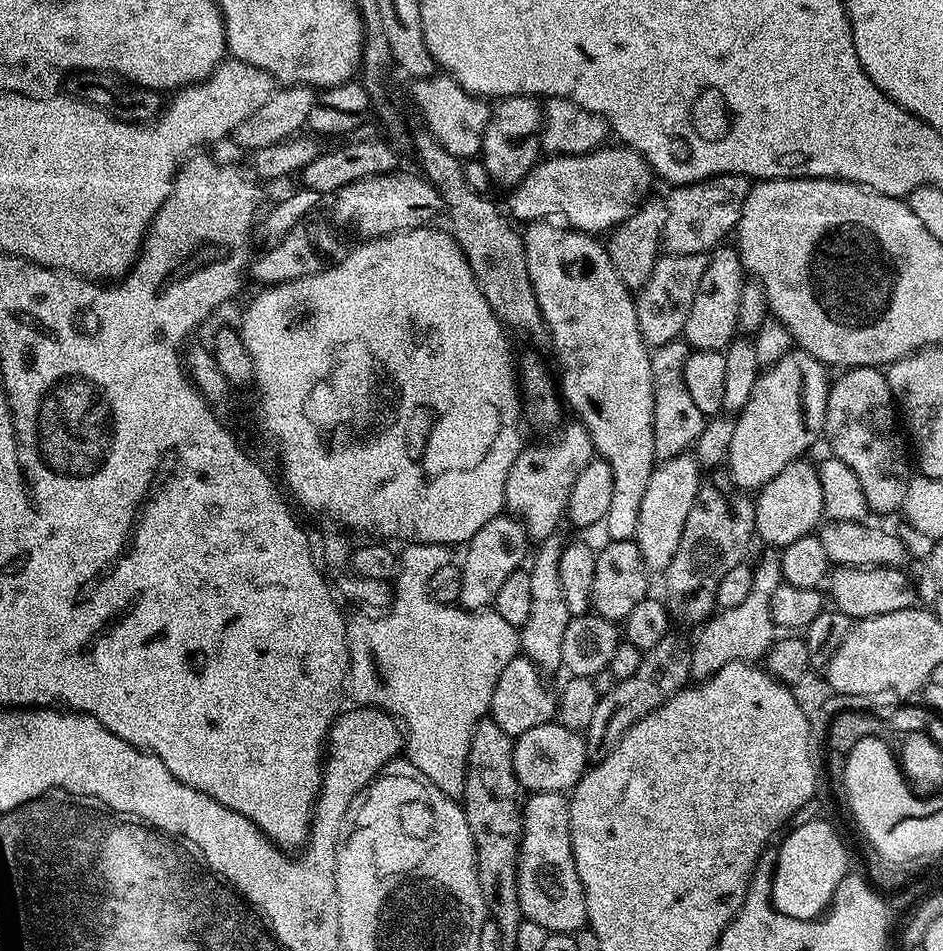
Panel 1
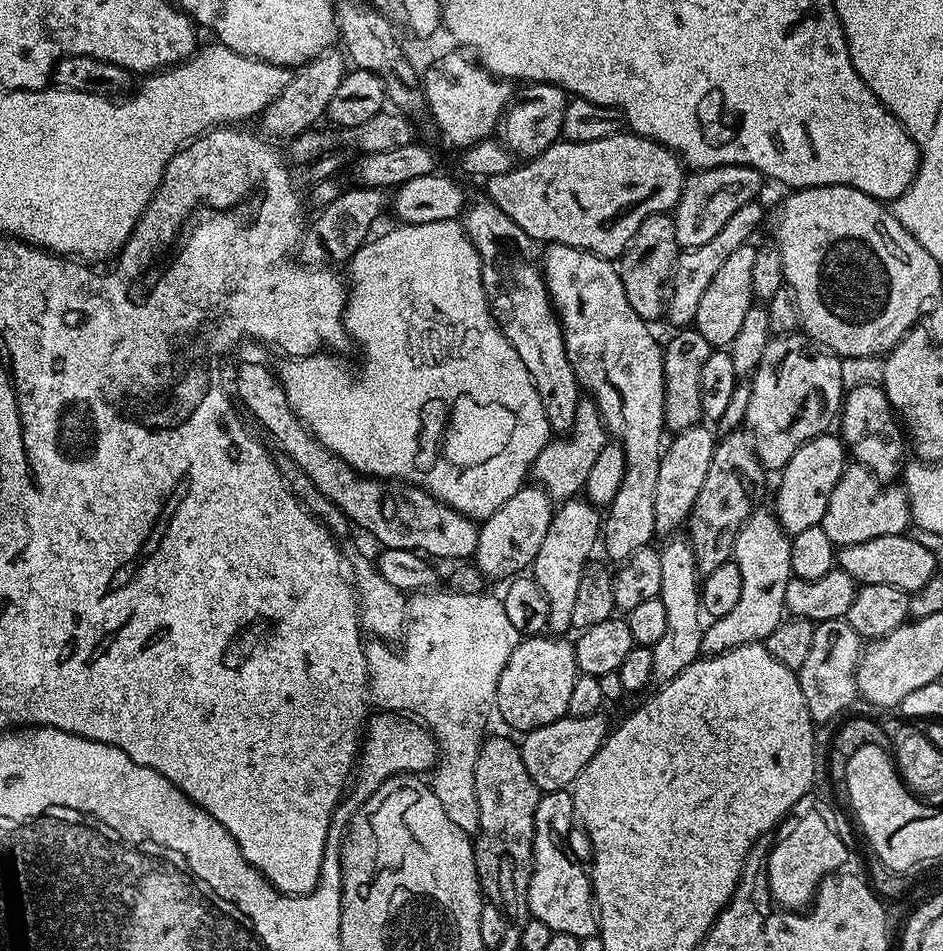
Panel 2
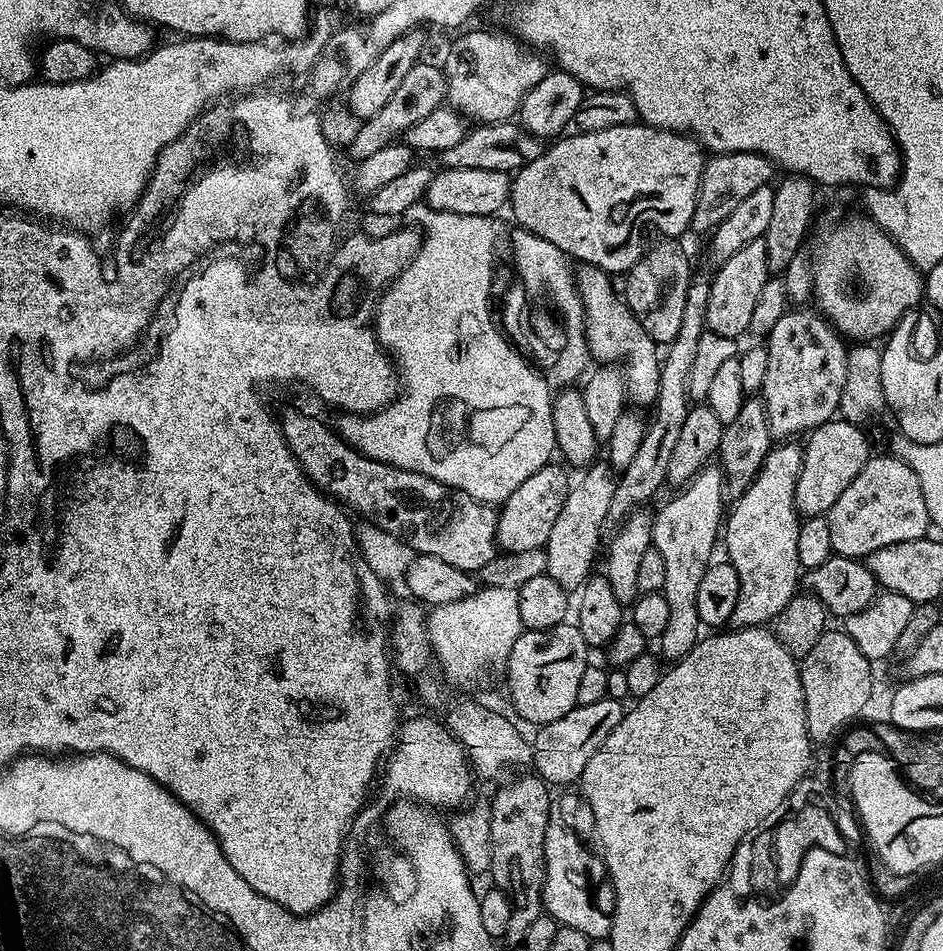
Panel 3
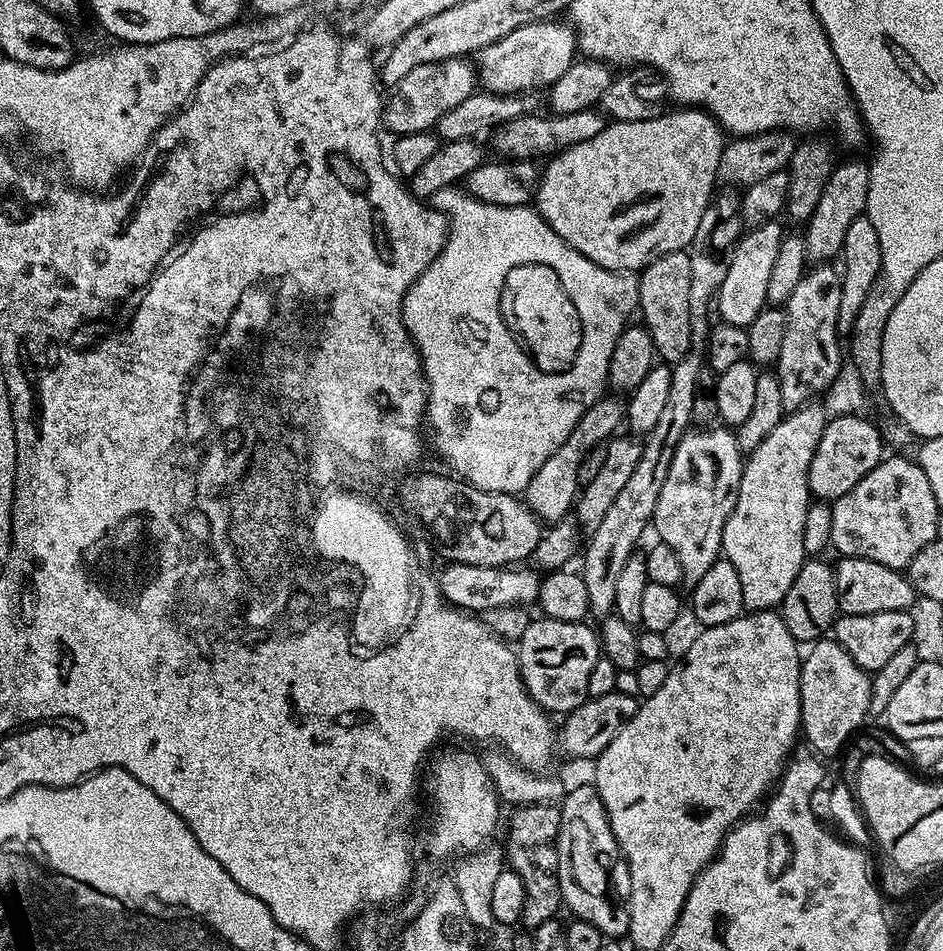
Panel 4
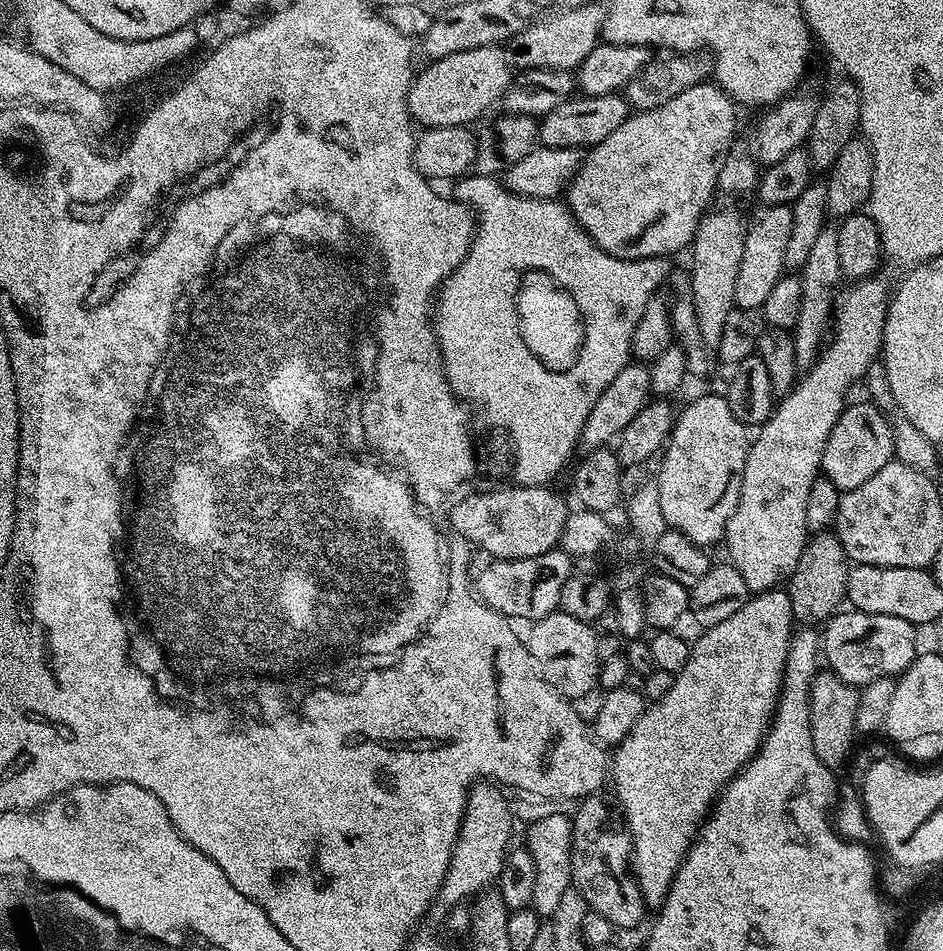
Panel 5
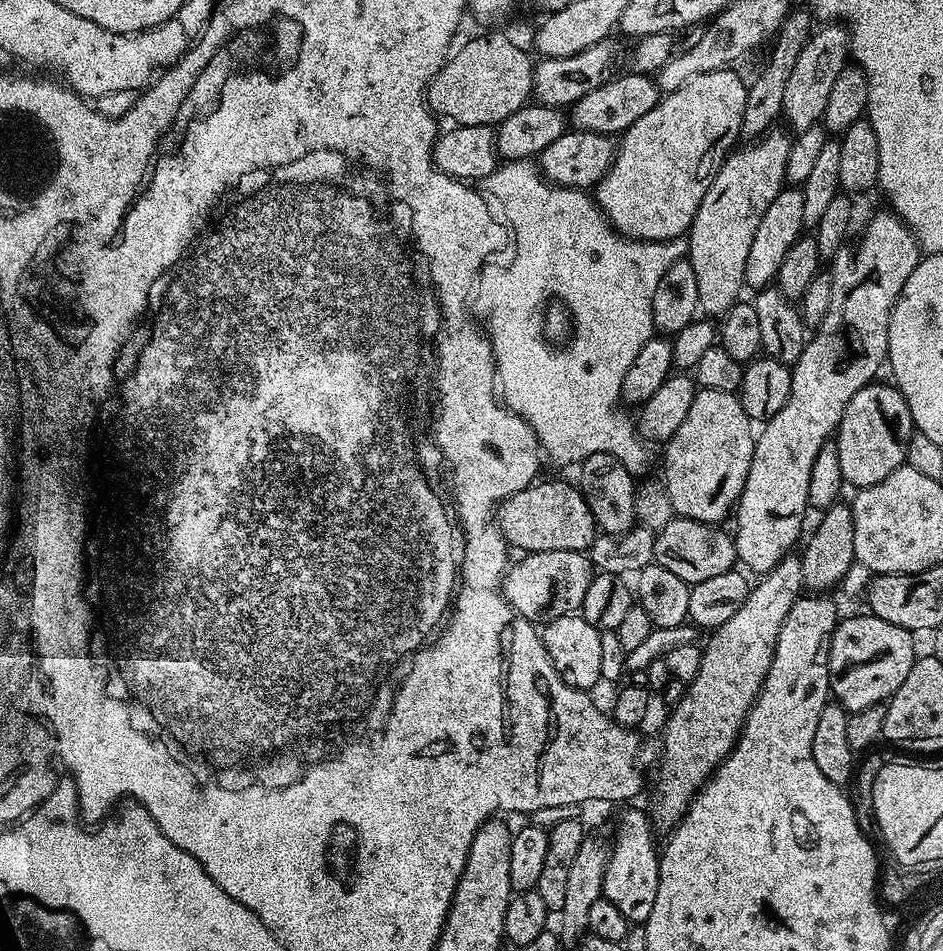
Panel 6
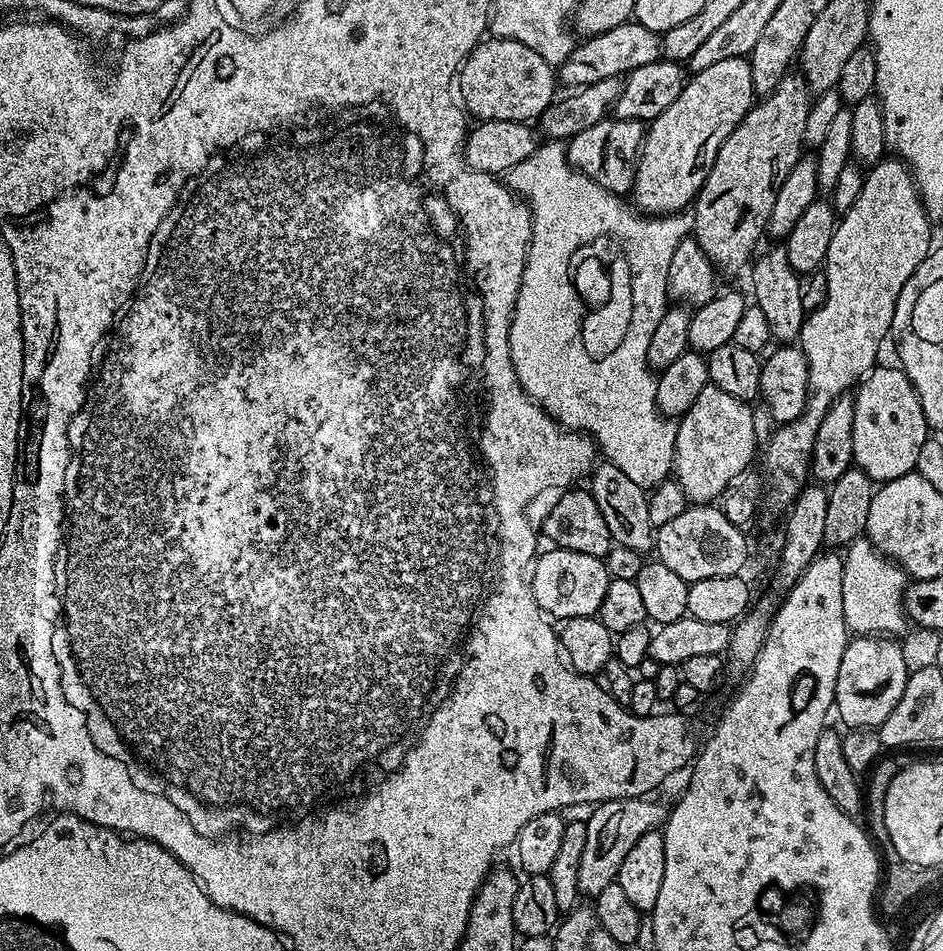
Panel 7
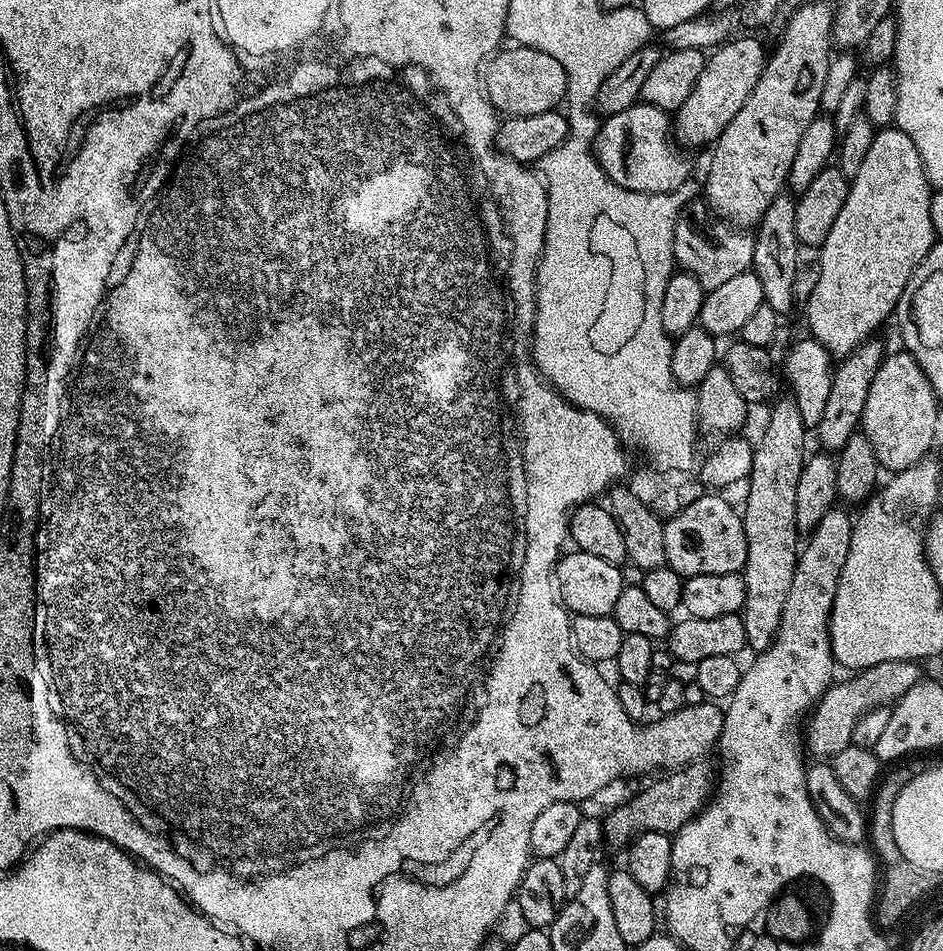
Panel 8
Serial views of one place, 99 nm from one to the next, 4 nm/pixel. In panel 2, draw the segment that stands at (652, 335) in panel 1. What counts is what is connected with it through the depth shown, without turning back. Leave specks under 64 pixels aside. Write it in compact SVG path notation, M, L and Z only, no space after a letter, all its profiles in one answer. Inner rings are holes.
M751 200L746 202L746 206L741 206L730 219L726 221L726 226L722 226L722 230L718 230L718 234L714 234L714 238L710 238L710 242L706 242L706 246L698 246L697 248L689 248L681 251L676 257L676 267L672 270L672 279L670 281L670 295L666 305L666 320L673 325L673 329L679 330L687 328L693 323L698 314L698 302L702 302L702 294L706 294L706 286L710 286L714 274L718 274L718 269L722 267L722 262L726 262L726 258L730 258L730 254L734 254L734 250L738 250L738 246L749 243L756 232L756 227L766 220L766 212L764 216L764 208L760 202Z

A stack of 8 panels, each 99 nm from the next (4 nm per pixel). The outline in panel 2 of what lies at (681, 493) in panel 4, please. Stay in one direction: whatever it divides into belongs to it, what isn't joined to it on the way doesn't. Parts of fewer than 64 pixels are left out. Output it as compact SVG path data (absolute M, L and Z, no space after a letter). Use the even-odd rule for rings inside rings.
M687 539L672 540L659 549L662 562L662 586L659 599L666 606L666 630L656 644L651 645L653 654L652 680L657 685L670 682L686 670L695 660L701 659L702 638L706 627L700 606L700 580L696 571L694 550Z

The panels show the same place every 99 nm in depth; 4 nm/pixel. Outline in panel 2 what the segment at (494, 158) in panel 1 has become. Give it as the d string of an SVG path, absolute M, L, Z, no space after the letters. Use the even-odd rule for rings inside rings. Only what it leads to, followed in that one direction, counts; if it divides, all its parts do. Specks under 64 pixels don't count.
M528 84L508 101L508 107L496 123L495 139L513 157L527 162L542 154L562 136L562 118L570 99L569 93L553 84Z

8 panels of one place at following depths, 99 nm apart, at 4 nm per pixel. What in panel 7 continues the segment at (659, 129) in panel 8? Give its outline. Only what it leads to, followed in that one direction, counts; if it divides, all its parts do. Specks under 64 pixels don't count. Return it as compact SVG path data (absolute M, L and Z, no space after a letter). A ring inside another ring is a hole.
M605 118L594 126L574 134L566 141L568 165L577 168L586 178L598 182L606 190L617 194L629 193L636 177L636 161L644 146L646 124L643 120Z

